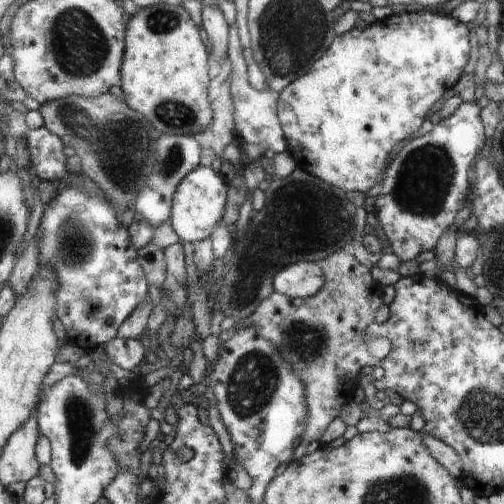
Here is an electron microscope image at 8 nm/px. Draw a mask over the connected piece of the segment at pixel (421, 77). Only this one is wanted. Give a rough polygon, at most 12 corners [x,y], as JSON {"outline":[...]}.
{"outline":[[404,11],[335,36],[278,96],[296,166],[369,194],[468,64]]}

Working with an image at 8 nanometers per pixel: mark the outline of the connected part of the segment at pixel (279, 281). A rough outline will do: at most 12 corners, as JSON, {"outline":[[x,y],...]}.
{"outline":[[296,262],[274,276],[276,292],[294,299],[325,286],[317,262]]}

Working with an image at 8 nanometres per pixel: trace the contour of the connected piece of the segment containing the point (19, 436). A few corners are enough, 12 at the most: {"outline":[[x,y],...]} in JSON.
{"outline":[[34,418],[2,458],[2,482],[30,482],[41,474],[42,436]]}

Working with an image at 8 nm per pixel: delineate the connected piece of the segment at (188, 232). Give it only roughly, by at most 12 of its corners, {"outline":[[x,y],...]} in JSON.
{"outline":[[191,172],[175,196],[171,224],[183,242],[213,235],[228,206],[228,179]]}

